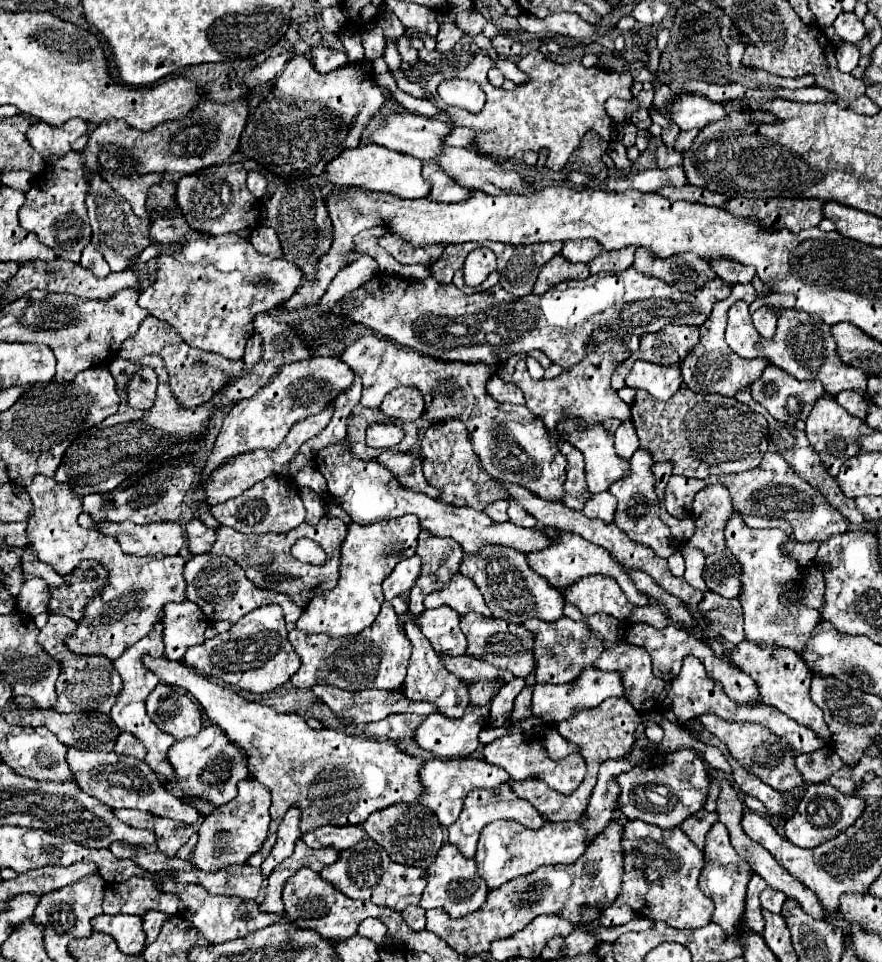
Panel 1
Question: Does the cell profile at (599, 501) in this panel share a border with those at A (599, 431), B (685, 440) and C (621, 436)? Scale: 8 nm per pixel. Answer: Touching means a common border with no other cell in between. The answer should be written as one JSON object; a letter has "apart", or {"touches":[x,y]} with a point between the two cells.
{"A":{"touches":[600,492]},"B":"apart","C":"apart"}

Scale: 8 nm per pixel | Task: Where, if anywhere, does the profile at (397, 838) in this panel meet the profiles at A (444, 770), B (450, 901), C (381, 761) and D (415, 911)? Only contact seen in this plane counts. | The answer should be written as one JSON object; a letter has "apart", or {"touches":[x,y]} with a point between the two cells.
{"A":{"touches":[432,812]},"B":{"touches":[435,856]},"C":{"touches":[388,806]},"D":"apart"}

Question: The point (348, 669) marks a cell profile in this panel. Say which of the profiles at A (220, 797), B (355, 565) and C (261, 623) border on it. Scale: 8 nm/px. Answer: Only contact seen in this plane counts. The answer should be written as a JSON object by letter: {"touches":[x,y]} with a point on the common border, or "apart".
{"A":"apart","B":{"touches":[342,635]},"C":{"touches":[298,656]}}

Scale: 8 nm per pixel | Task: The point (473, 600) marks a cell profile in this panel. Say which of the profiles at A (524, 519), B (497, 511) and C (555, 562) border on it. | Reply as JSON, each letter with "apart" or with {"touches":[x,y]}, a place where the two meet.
{"A":"apart","B":"apart","C":"apart"}

